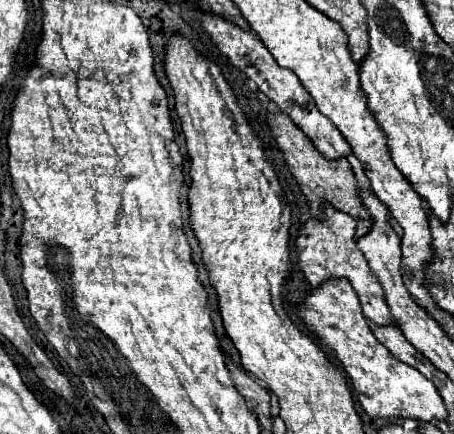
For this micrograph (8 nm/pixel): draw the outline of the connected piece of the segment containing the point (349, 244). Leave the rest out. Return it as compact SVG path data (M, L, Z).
M324 208L324 214L326 214L326 220L310 220L300 230L300 238L296 240L298 260L300 260L300 268L304 270L306 280L310 282L310 286L320 286L328 280L344 278L352 284L354 292L358 294L364 316L370 322L374 322L376 326L388 326L388 324L398 326L396 318L392 318L392 314L390 314L384 290L382 290L376 274L370 270L364 254L356 246L356 238L354 238L356 220L344 212L330 210L330 208Z

